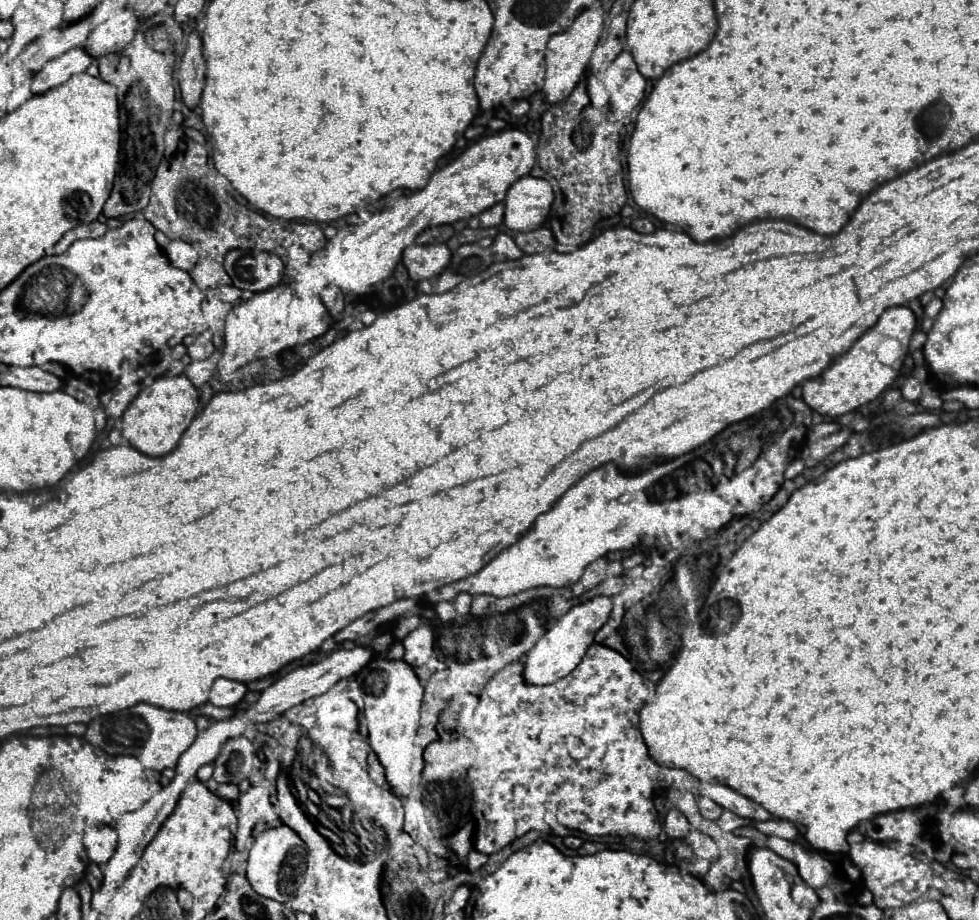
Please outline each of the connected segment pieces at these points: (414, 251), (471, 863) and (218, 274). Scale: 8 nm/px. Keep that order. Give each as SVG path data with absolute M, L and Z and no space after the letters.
M413 244L403 252L403 264L411 280L421 282L425 278L437 276L449 262L451 250L445 244L419 246Z
M471 850L469 856L467 856L467 868L469 868L471 872L475 872L475 870L479 870L481 866L485 866L487 860L489 860L487 854L481 854L481 852L477 852L477 850Z
M203 258L199 260L193 270L189 272L193 282L201 288L201 290L209 290L209 288L219 288L229 284L229 276L223 268L223 264L219 264L213 258Z

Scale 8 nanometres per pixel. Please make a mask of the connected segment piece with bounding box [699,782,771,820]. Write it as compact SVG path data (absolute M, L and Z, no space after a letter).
M705 782L699 790L701 796L711 798L715 804L719 804L725 810L731 810L735 814L739 814L741 818L751 818L751 820L771 820L771 814L761 808L757 802L749 800L747 796L739 794L737 790L719 784L719 782Z

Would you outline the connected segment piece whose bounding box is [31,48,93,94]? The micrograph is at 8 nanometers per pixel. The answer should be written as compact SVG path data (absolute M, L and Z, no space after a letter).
M75 48L75 50L69 50L53 60L49 60L43 70L35 72L33 74L33 82L31 82L31 92L33 94L43 94L59 84L63 84L65 80L69 80L73 74L77 72L83 72L89 62L93 58L89 56L89 52L85 52L85 48Z

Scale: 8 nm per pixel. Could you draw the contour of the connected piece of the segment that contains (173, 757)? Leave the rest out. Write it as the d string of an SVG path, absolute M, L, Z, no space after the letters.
M135 704L127 710L99 716L95 718L85 734L85 740L89 740L93 746L105 750L107 754L127 754L141 760L145 768L153 768L157 772L165 768L175 768L177 758L193 740L197 738L197 724L195 716L189 712L173 712L165 708L157 708L151 704Z

